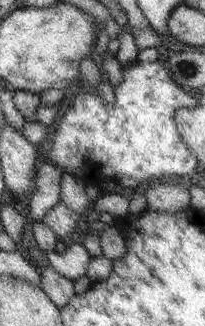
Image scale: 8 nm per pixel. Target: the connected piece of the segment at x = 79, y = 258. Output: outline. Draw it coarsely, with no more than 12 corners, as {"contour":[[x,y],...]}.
{"contour":[[67,245],[48,253],[49,265],[75,281],[85,275],[91,257],[85,247]]}

